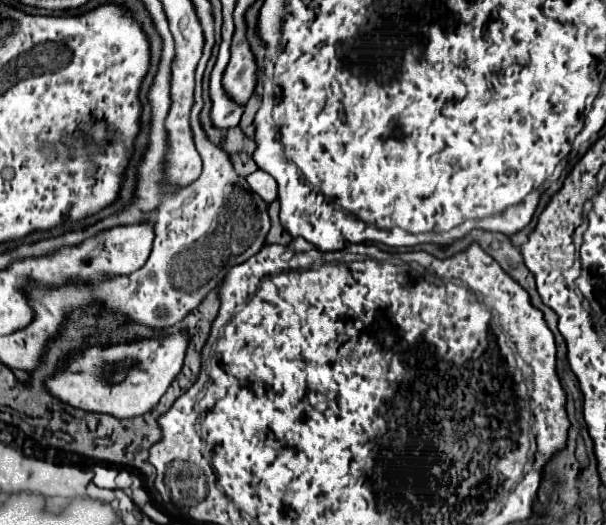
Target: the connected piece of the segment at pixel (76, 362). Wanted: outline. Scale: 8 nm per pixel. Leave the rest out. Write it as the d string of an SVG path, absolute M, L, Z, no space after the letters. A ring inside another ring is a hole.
M177 333L171 337L161 337L151 341L119 343L113 347L101 347L101 349L85 349L83 353L71 357L67 365L61 365L59 367L61 371L45 383L55 397L83 411L109 413L109 415L115 415L117 419L143 415L159 403L161 395L167 391L173 377L181 371L187 343L189 343L189 335ZM125 357L133 357L133 361L137 361L137 369L129 369L129 377L125 377L121 385L105 385L105 381L101 381L101 373L105 371L105 365L107 363L117 365L117 361L125 361Z

